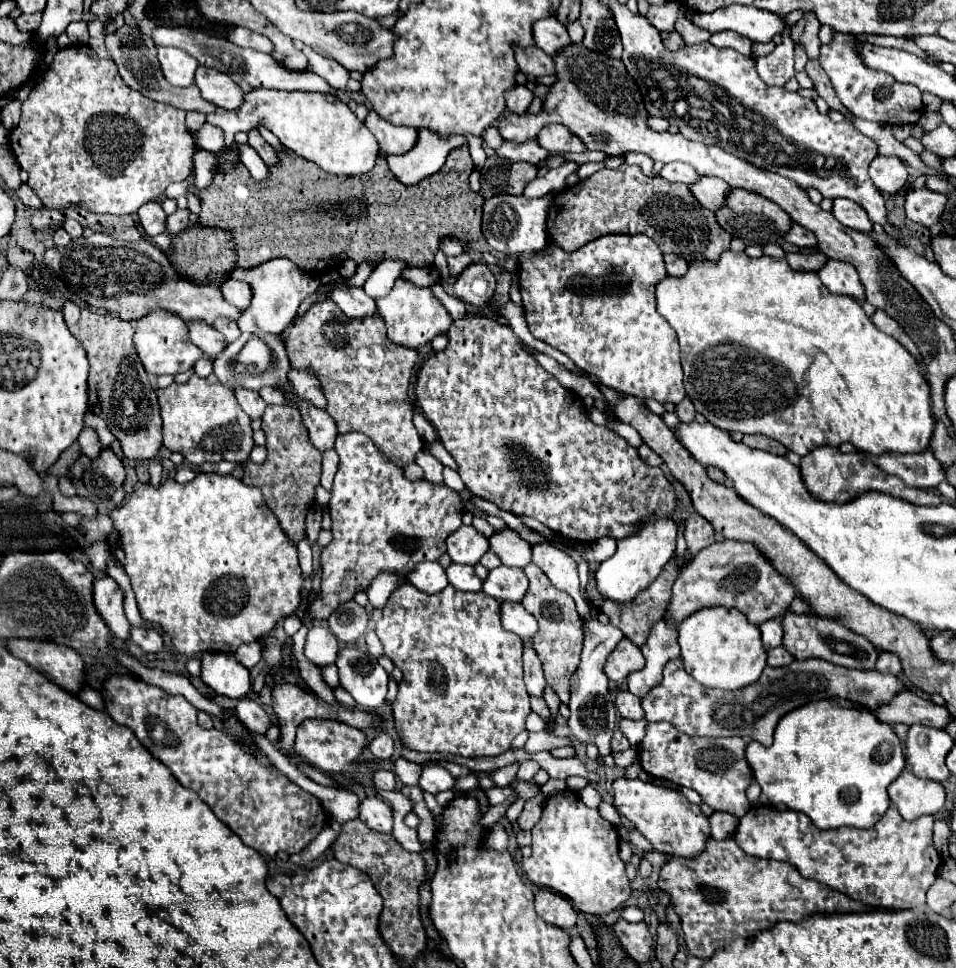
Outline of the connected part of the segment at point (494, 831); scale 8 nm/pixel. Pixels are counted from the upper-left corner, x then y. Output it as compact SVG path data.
M496 823L488 829L488 835L486 835L486 843L492 847L492 849L498 849L498 851L504 851L508 847L508 833L506 829Z

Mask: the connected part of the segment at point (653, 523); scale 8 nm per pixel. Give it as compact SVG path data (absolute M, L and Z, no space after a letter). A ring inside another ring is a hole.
M648 519L634 537L620 539L616 553L602 561L596 571L596 589L600 597L604 601L614 601L620 605L632 603L640 591L648 589L648 585L670 561L676 551L676 537L678 527L672 519Z

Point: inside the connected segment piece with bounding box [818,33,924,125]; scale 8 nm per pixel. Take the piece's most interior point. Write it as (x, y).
(871, 95)

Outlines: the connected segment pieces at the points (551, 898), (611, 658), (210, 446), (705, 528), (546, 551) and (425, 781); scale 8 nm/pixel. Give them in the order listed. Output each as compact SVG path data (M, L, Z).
M536 889L534 891L536 901L536 913L550 925L556 925L560 929L572 929L576 927L578 913L572 907L568 899L564 899L560 893L552 889Z
M622 639L608 655L604 673L610 681L624 681L630 673L640 669L644 669L644 657L640 653L640 647L636 647L630 639Z
M192 375L188 383L172 383L166 389L158 389L156 395L164 421L164 445L170 451L184 453L186 461L192 465L204 465L208 461L218 463L224 459L244 463L248 459L254 447L250 419L244 415L244 411L240 411L234 391L224 387L216 375L206 379Z
M698 513L686 519L684 539L688 545L688 555L696 555L700 549L708 547L714 541L714 527Z
M542 543L532 547L532 561L546 573L546 577L552 581L554 587L560 591L566 591L572 595L576 601L578 615L588 621L590 619L590 607L586 599L580 593L580 581L578 581L578 571L576 571L576 561L564 553L562 549L554 547L552 543Z
M430 765L430 767L424 767L424 771L422 771L420 787L422 787L424 791L436 795L436 793L440 793L440 791L452 789L452 787L454 787L454 777L452 777L444 767Z

